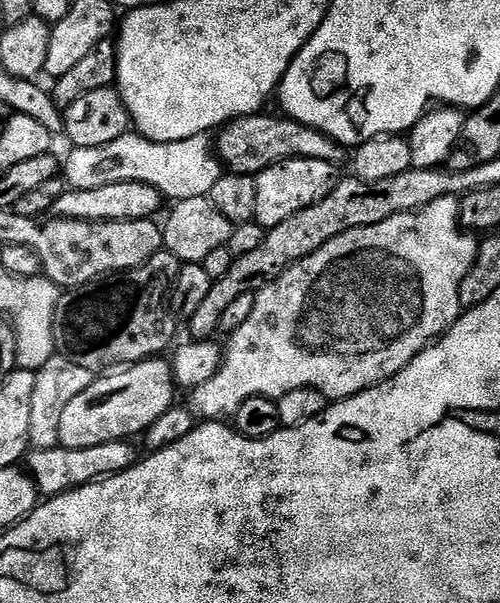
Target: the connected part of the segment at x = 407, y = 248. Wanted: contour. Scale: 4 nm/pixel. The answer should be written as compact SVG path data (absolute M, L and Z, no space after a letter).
M456 196L434 200L420 210L413 210L411 214L396 214L390 220L382 220L382 224L370 224L340 234L322 248L318 248L318 252L289 266L271 282L267 282L261 290L255 291L254 312L250 312L246 324L242 324L242 328L238 328L227 339L228 350L226 346L220 359L220 367L214 372L214 376L210 376L210 380L206 380L206 384L202 384L197 390L191 391L191 409L204 420L228 420L236 415L238 408L242 408L246 400L254 396L279 400L294 388L314 388L330 400L339 400L390 380L395 374L402 372L402 368L406 368L406 364L410 364L414 356L418 356L427 346L441 338L460 319L460 285L466 272L470 272L474 264L477 245L477 235L465 230L460 224L460 198Z

